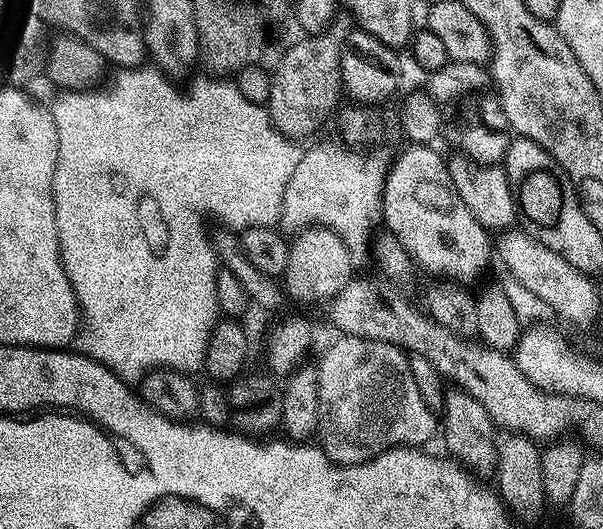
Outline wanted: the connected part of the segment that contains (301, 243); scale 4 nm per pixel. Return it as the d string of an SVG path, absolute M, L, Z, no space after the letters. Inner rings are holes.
M322 226L302 230L289 242L289 259L283 275L283 289L290 299L328 303L355 276L355 255L336 232Z

